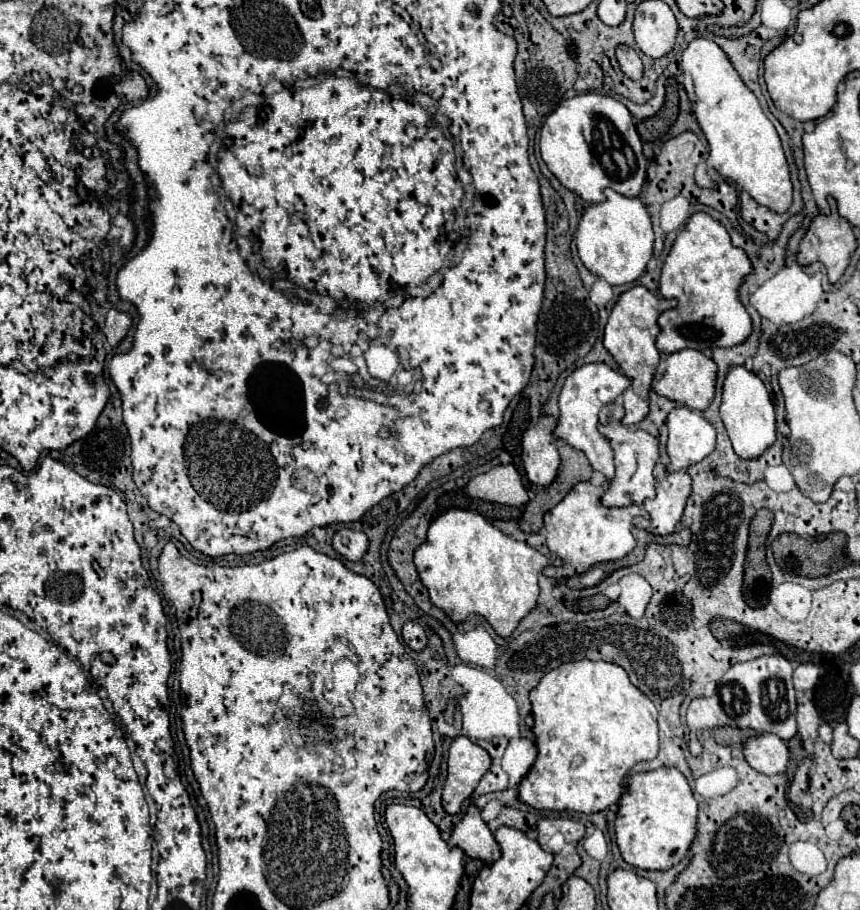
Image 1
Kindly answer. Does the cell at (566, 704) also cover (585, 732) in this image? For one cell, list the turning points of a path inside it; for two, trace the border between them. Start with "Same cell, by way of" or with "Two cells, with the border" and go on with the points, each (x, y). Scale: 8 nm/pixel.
Same cell, by way of (573, 721)

